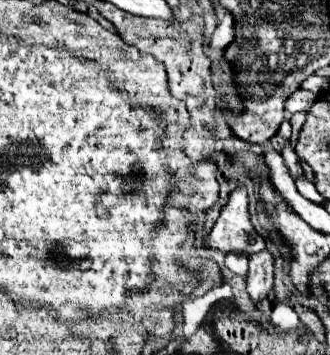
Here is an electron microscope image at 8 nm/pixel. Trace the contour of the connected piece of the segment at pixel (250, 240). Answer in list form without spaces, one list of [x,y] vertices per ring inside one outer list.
[[[244,185],[232,191],[228,205],[222,209],[218,221],[210,231],[210,247],[216,247],[224,253],[242,251],[242,253],[256,253],[266,247],[266,241],[250,221],[248,211],[248,191]]]

